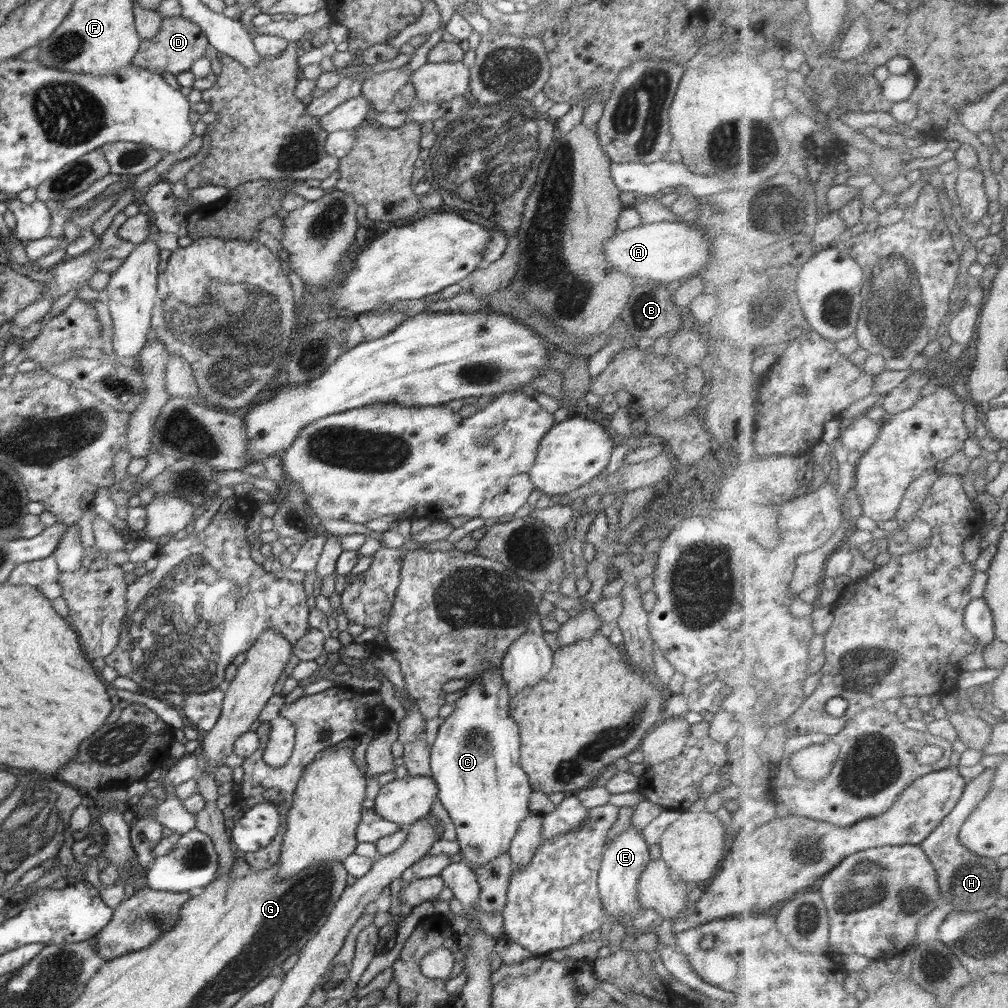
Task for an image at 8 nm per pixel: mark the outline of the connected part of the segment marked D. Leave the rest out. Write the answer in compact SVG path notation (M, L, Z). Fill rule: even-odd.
M182 16L163 17L157 35L154 38L141 39L138 52L132 62L134 65L150 69L153 72L158 72L158 74L174 76L179 72L190 71L190 66L194 64L195 60L205 57L204 54L206 54L208 45L205 32L202 32L200 26L195 22Z

